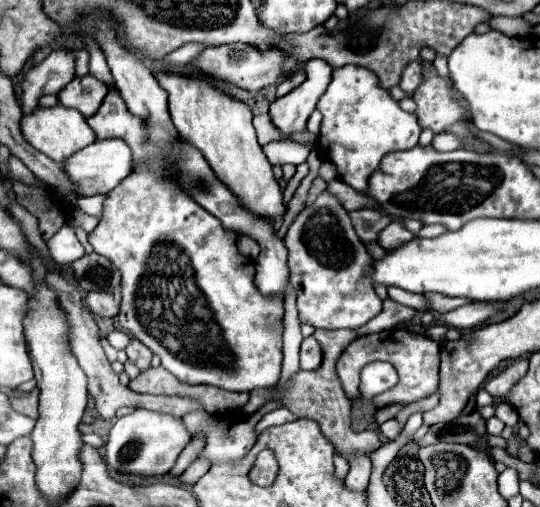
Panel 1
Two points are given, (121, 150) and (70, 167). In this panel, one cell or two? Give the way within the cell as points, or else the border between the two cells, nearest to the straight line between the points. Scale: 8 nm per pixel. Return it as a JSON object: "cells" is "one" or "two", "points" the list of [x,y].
{"cells":"one","points":[[97,162]]}

